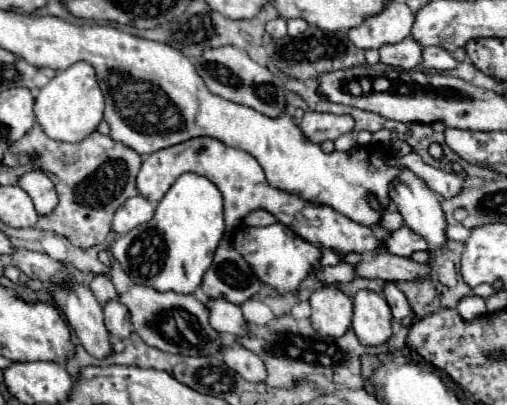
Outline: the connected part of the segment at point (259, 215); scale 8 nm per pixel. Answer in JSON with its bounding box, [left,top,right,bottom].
[244,209,276,227]

